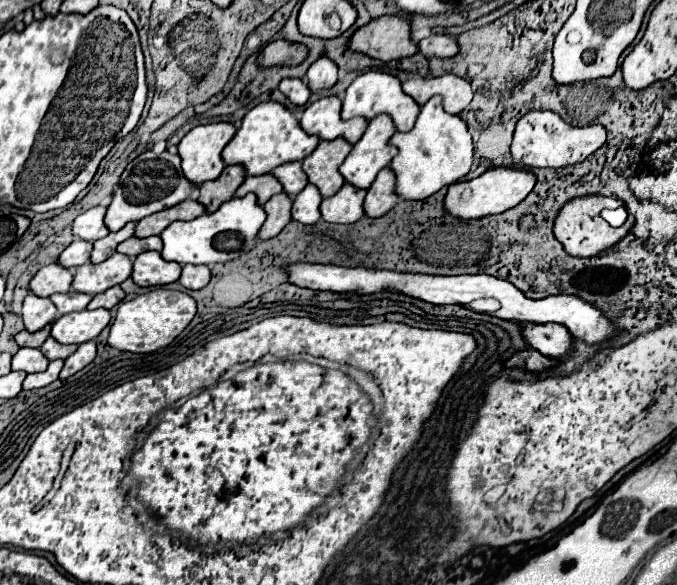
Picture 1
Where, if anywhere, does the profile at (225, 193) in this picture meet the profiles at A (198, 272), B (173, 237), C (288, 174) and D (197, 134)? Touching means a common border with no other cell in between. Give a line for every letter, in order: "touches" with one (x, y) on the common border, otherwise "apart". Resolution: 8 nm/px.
A: apart
B: touches (220, 206)
C: apart
D: touches (212, 178)

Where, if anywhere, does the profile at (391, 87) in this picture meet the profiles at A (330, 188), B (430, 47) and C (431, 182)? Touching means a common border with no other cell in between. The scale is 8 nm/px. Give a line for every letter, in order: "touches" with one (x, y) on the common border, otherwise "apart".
A: apart
B: apart
C: touches (414, 124)

